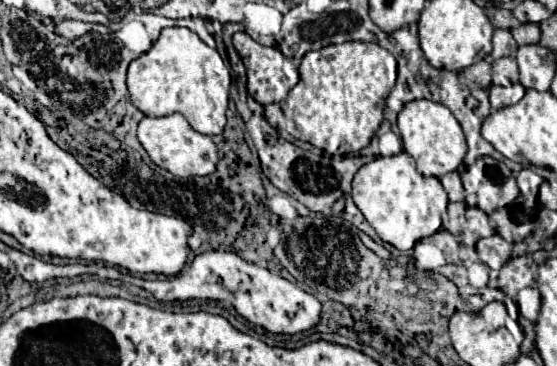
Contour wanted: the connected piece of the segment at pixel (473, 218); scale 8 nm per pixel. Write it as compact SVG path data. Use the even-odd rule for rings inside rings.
M478 208L466 210L466 226L464 226L464 240L466 244L476 244L480 238L492 236L494 230L488 224L488 216Z

